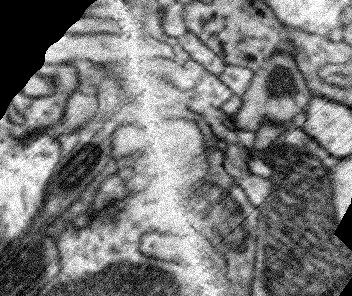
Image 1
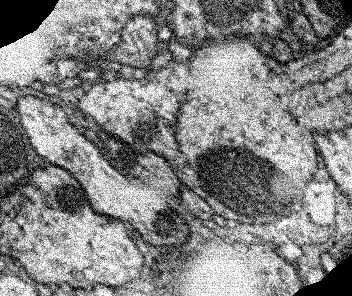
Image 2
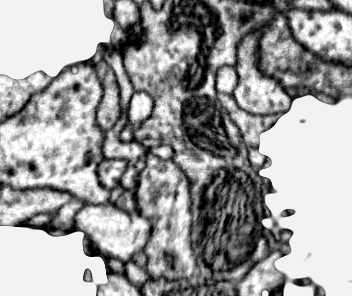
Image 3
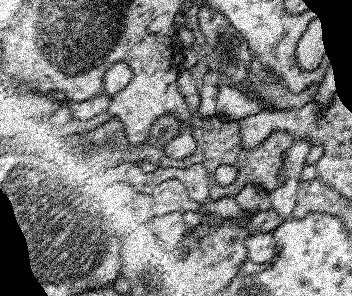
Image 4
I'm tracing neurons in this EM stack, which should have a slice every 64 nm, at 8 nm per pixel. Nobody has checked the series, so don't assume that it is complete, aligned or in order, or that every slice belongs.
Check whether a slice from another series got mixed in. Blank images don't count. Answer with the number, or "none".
2

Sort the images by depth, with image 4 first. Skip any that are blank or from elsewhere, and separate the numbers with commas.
4, 1, 3

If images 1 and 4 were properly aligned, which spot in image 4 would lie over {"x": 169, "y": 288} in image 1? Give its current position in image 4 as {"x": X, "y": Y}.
{"x": 69, "y": 66}

